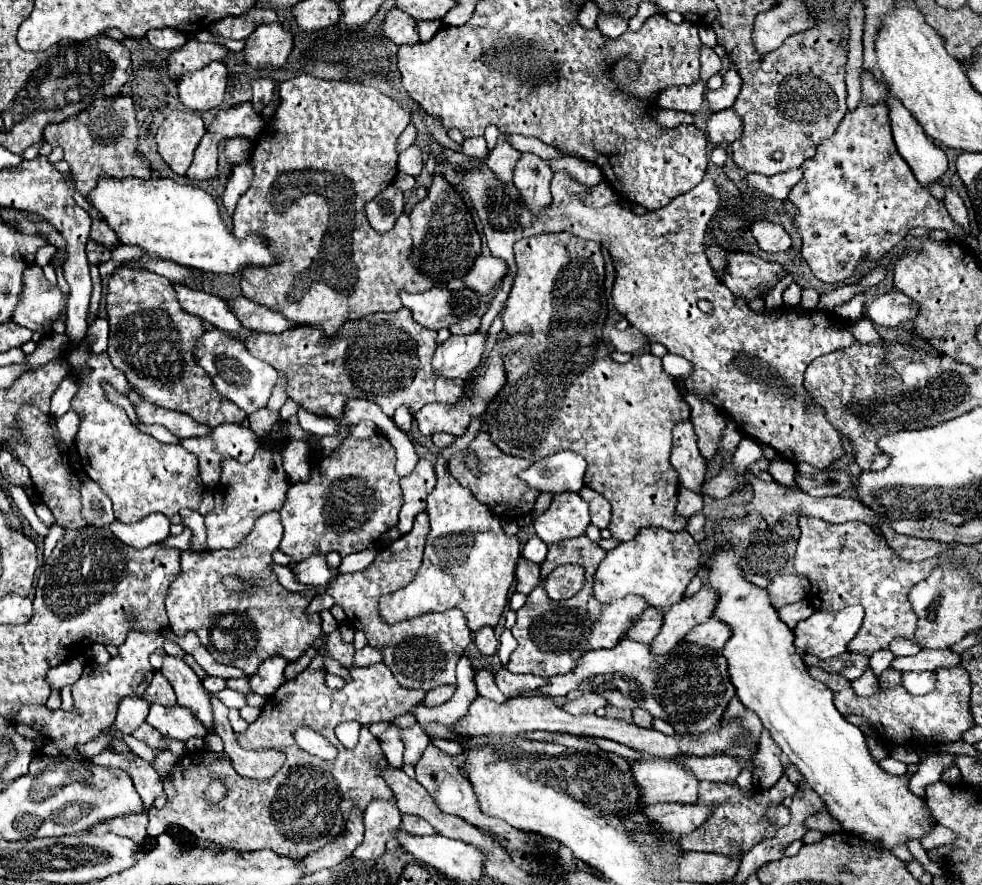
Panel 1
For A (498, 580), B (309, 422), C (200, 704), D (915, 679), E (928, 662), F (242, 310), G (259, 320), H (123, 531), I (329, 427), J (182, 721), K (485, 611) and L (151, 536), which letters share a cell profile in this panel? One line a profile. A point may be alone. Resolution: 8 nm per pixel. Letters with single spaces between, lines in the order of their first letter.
A K
B I
C
D
E
F G
H L
J

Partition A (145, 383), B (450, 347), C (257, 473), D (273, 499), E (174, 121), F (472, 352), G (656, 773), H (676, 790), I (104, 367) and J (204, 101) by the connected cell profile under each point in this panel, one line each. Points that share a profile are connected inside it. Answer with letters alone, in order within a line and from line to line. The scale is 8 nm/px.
A
B F
C D
E
G H
I
J

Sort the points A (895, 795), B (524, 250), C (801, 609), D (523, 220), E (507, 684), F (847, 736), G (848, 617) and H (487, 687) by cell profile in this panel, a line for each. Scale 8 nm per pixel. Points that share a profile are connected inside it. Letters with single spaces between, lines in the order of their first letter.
A F
B
C
D
E
G
H

